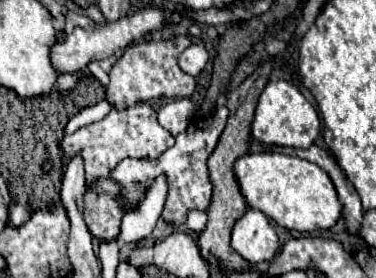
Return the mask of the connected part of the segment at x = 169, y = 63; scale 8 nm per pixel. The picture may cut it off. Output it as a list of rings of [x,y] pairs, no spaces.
[[[177,35],[161,41],[141,41],[129,45],[123,57],[113,65],[109,77],[111,85],[107,87],[107,101],[111,101],[117,109],[131,107],[139,101],[147,101],[153,97],[189,97],[195,91],[195,79],[183,71],[179,71],[177,57],[191,45],[187,35]]]

